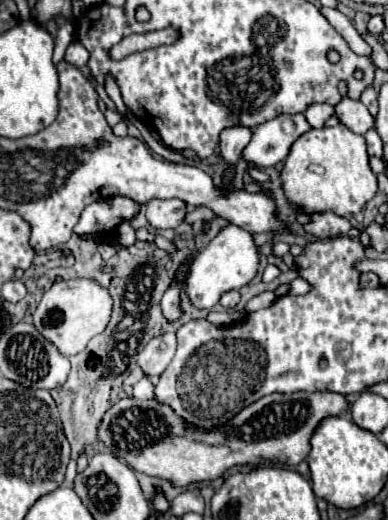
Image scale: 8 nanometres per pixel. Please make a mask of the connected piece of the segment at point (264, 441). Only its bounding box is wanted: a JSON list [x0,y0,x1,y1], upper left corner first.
[97,392,347,486]

